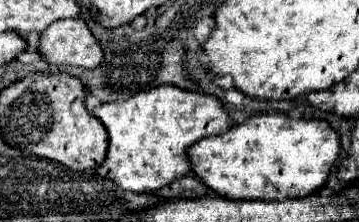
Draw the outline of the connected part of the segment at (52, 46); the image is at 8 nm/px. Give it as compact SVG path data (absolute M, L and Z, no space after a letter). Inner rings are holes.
M61 19L41 33L39 53L57 65L79 65L95 69L103 61L99 39L83 19Z

